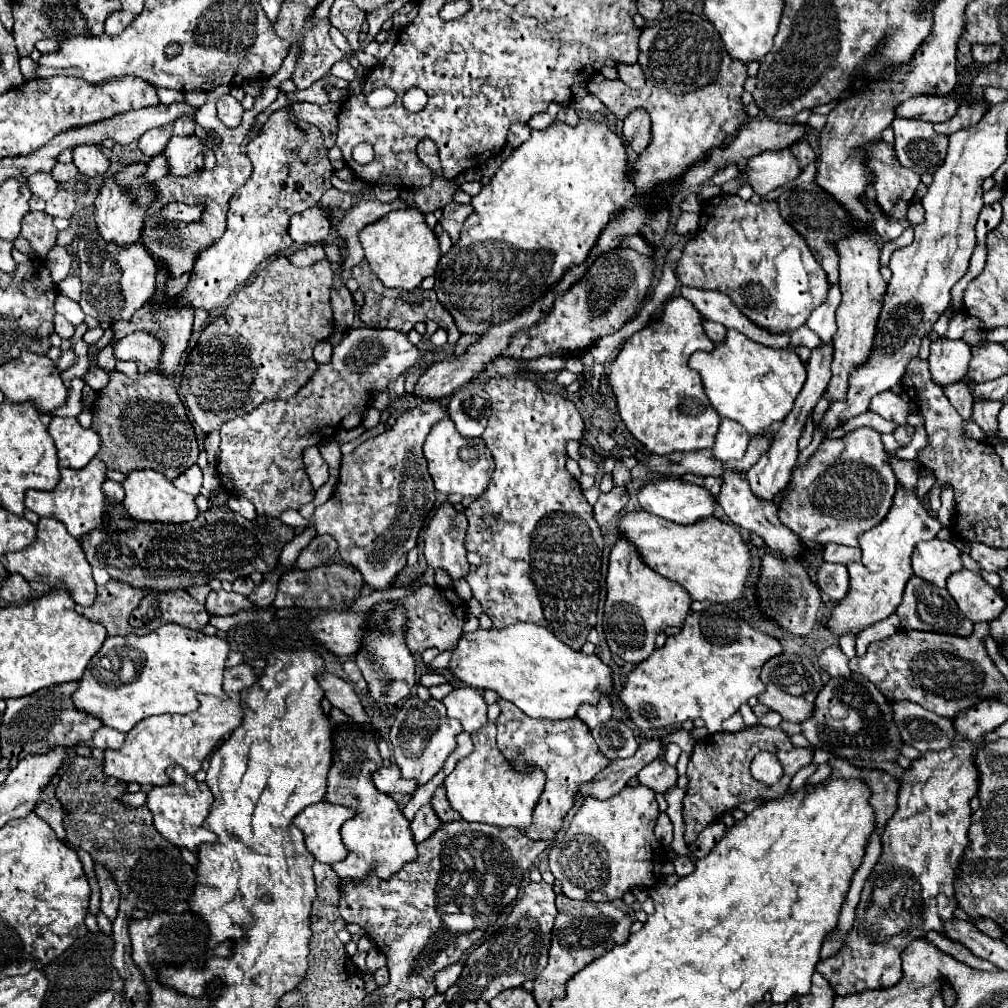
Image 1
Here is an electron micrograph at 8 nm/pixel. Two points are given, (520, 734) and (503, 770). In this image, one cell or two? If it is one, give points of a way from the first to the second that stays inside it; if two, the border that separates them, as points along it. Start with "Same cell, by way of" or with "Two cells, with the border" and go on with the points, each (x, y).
Two cells, with the border (497, 741), (497, 745), (502, 750), (503, 755), (516, 768), (529, 770), (532, 766), (537, 766), (547, 776), (543, 794), (535, 805), (532, 817)

